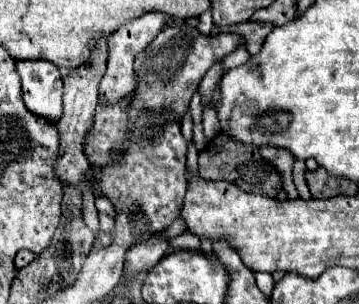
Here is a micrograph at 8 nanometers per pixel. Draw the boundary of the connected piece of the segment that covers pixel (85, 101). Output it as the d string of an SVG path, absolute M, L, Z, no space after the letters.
M103 34L97 44L91 50L89 62L79 66L77 70L71 70L69 74L63 76L63 116L59 120L59 134L61 134L61 146L59 146L59 158L57 158L57 174L65 184L75 184L83 190L85 194L85 218L87 218L87 228L97 236L99 234L99 216L95 210L95 192L87 186L83 174L89 168L87 154L85 154L85 138L91 132L93 118L95 118L95 106L97 106L97 86L105 70L107 62L107 36Z

